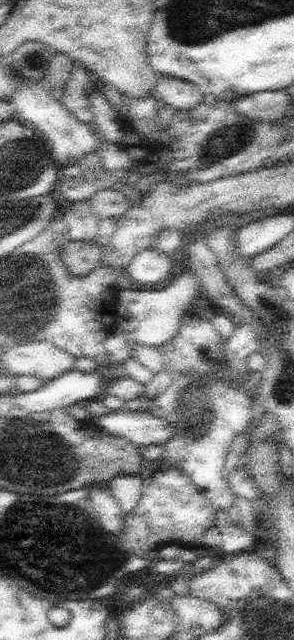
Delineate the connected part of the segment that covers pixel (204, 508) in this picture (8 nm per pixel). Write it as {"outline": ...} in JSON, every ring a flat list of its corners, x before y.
{"outline":[[169,466,164,469,157,470,153,475,142,479,142,497,139,504,130,512,130,515,125,518,126,523,123,534,118,537,119,545,130,553,135,553,140,557,148,555,153,550,161,549,167,545,181,545,181,547,189,549,205,548,201,544,203,534,211,527,215,527,217,522,217,509,215,505,199,492,191,477,185,470,180,468,172,469]]}

